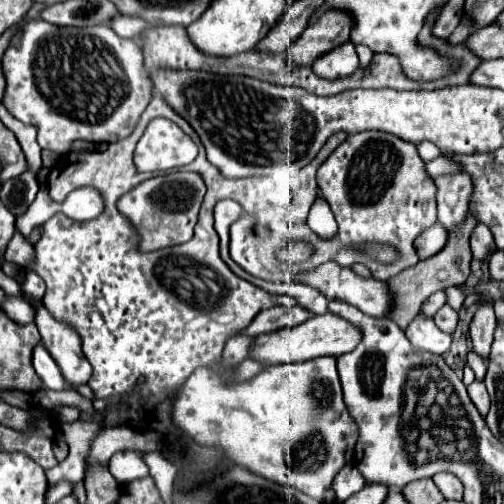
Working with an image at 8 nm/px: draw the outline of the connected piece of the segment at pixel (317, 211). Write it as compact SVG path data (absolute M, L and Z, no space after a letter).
M321 195L315 199L315 203L311 205L309 217L307 217L307 225L319 235L319 237L333 237L337 233L337 223L333 217L333 211L327 203L327 199L323 199Z

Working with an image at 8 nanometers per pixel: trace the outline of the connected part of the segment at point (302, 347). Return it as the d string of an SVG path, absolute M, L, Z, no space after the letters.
M323 313L323 315L313 315L309 321L297 325L297 327L285 327L281 331L265 333L255 339L251 357L259 359L261 363L299 363L307 359L315 359L321 355L333 355L339 357L343 353L353 351L361 341L361 331L353 323L347 323L347 319L333 315L333 313Z

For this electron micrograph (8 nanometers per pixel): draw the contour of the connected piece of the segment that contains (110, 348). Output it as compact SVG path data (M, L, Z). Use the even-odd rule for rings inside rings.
M155 95L143 111L133 135L111 143L103 153L69 153L55 163L49 175L49 193L53 201L61 203L73 187L95 187L103 195L107 207L99 221L89 223L73 223L63 213L55 213L41 225L41 235L33 243L35 259L25 269L35 271L45 281L45 307L51 315L71 323L81 335L83 353L93 365L89 383L95 399L121 397L119 403L107 405L103 413L105 425L121 427L128 423L145 423L151 425L151 429L155 427L155 431L159 431L175 449L177 457L173 457L173 463L179 477L183 477L187 473L215 469L225 459L225 453L219 447L197 445L173 423L173 405L183 383L195 369L211 367L225 385L233 385L235 367L223 365L227 337L247 329L261 309L275 307L277 303L287 307L297 305L289 295L271 295L249 281L239 279L223 263L219 257L219 237L213 229L213 205L219 199L229 197L239 201L247 213L259 211L269 203L266 200L279 200L283 192L291 192L292 171L303 167L297 163L253 165L249 177L223 177L219 169L207 161L203 145L191 129L199 155L185 169L199 173L207 185L195 235L183 245L141 253L137 251L137 235L131 223L117 211L117 201L127 191L153 177L153 173L139 173L135 169L133 151L147 123L155 117L179 115ZM139 377L145 377L145 381L137 383ZM119 405L127 405L128 409L115 409Z

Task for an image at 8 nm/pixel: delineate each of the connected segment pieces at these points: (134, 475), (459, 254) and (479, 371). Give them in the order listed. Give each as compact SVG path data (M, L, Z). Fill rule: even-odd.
M137 451L115 453L109 463L109 471L121 487L149 475L147 465L143 463L143 453L137 453Z
M471 211L467 213L467 217L463 219L463 223L459 223L459 227L455 227L455 231L451 231L447 245L443 247L443 251L435 253L431 259L423 259L417 265L401 271L399 275L395 275L393 279L389 279L389 287L393 291L393 311L391 311L391 319L401 327L407 329L407 325L411 323L411 319L417 317L421 303L433 295L435 291L441 291L445 287L451 285L461 285L467 281L469 277L469 263L471 263L471 249L469 249L469 235L475 227L475 219L471 219Z
M473 351L469 353L467 363L469 363L469 367L473 369L475 379L477 379L477 381L483 381L483 375L485 375L485 371L487 371L487 363L485 363L485 361L483 361L479 355L475 355Z

